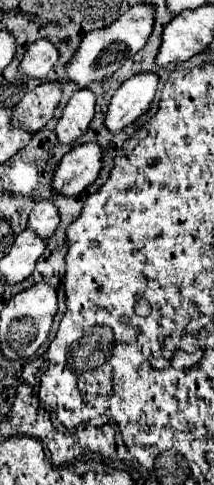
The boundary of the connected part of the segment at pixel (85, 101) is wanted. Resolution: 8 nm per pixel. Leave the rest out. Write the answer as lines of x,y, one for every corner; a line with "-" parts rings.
79,89
73,93
69,103
63,109
61,119
57,121
55,135
59,143
77,141
89,127
89,121
95,115
95,95
89,89

